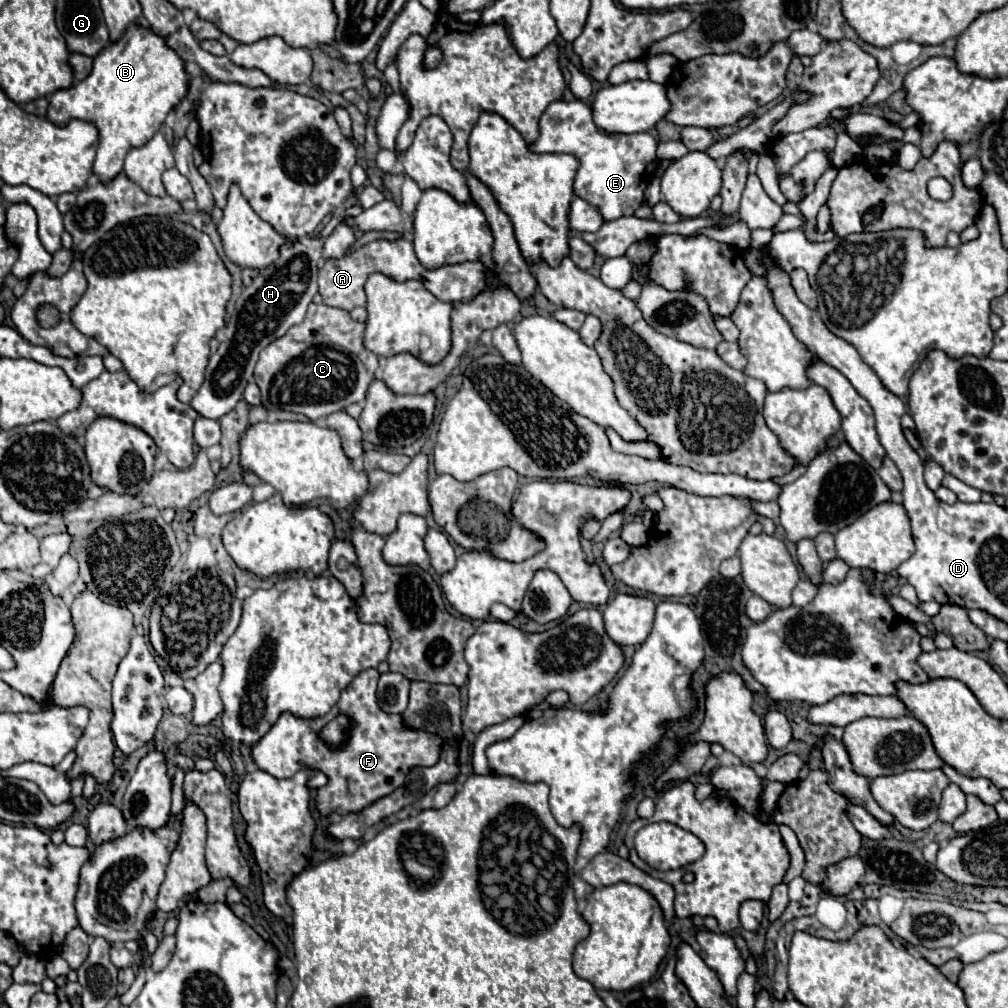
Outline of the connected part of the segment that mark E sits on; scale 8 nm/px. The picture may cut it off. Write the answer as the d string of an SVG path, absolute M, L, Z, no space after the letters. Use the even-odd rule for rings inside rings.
M583 100L573 102L553 102L543 112L541 134L529 148L533 152L567 152L579 160L579 170L575 176L573 192L597 206L605 220L615 220L621 216L633 216L633 212L643 204L643 192L653 178L657 164L657 140L649 132L639 134L607 134L593 122L591 106Z

